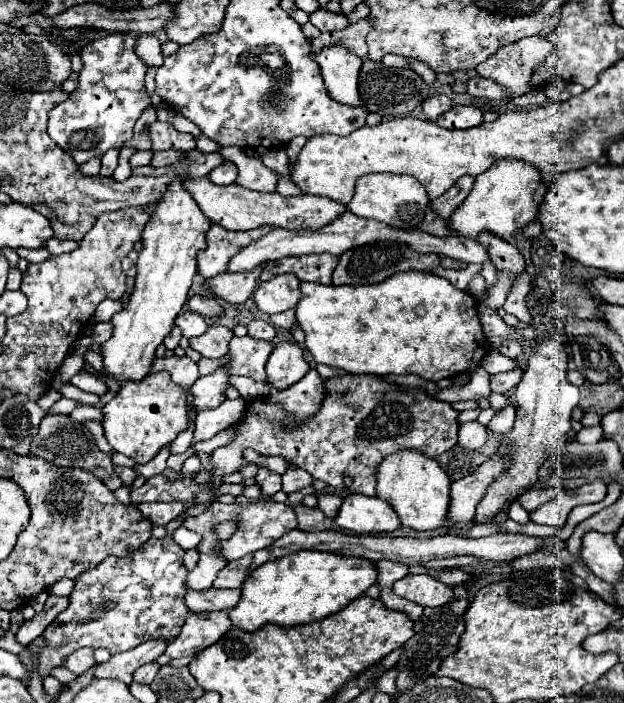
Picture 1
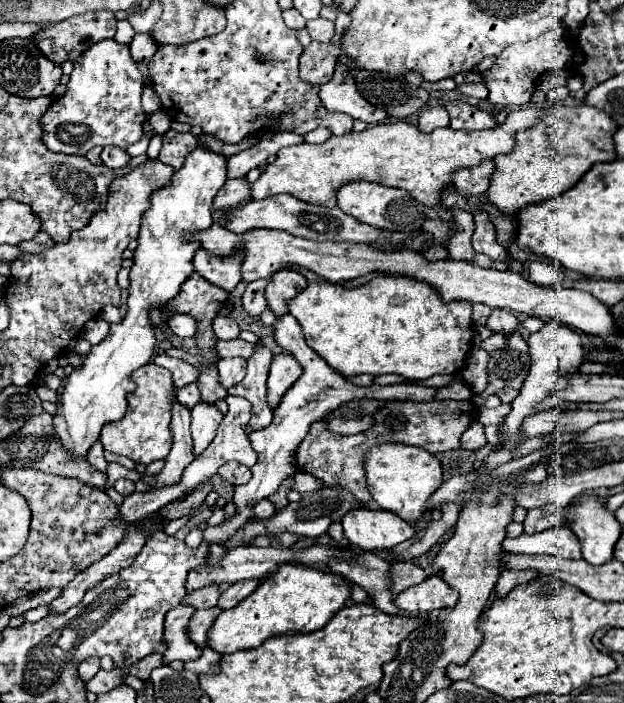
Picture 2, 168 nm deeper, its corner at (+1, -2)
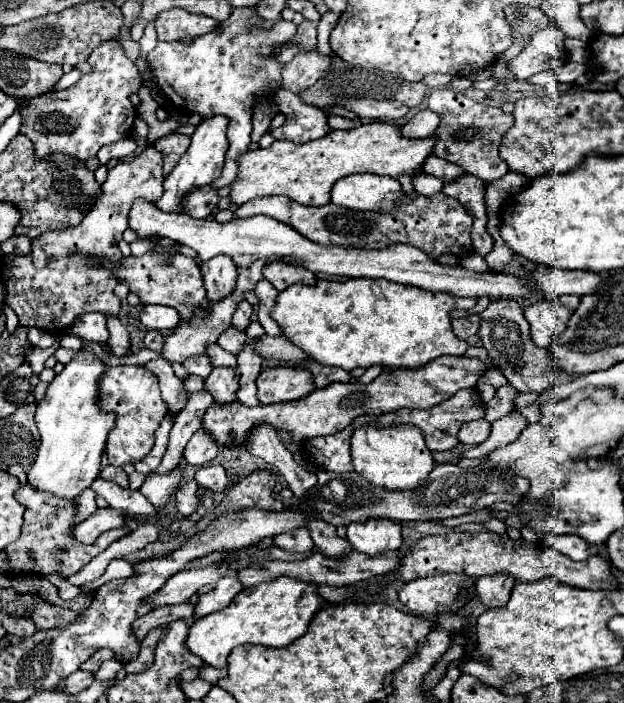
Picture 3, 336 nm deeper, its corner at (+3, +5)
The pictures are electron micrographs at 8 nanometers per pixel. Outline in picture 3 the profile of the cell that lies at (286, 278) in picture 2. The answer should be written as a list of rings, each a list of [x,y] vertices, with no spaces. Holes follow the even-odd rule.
[[[277,260],[277,262],[271,262],[263,268],[263,274],[265,278],[281,292],[285,290],[287,286],[295,284],[295,282],[305,282],[305,284],[317,284],[317,276],[311,274],[307,268],[303,266],[293,266],[293,264],[287,264],[283,260]]]

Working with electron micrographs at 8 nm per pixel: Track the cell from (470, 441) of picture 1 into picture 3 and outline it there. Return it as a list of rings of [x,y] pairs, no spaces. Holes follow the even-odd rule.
[[[483,418],[465,422],[461,426],[461,430],[459,430],[459,442],[465,444],[465,446],[477,446],[477,444],[487,440],[489,428],[491,428],[491,424],[487,420],[483,420]]]

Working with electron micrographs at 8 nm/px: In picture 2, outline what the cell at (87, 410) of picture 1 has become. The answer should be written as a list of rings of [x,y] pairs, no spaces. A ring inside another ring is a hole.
[[[100,441],[94,443],[93,446],[90,448],[87,459],[93,466],[99,469],[99,471],[107,473],[108,463],[105,460],[104,448]]]

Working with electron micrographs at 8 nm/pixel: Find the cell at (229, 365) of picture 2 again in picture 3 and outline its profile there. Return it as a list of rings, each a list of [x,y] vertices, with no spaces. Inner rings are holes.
[[[215,368],[205,380],[205,390],[211,392],[215,404],[231,404],[237,400],[239,372],[233,368]]]

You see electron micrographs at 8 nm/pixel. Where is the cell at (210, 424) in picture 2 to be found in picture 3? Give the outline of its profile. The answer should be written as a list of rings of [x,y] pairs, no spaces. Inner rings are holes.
[[[199,430],[189,440],[189,444],[183,452],[183,458],[191,466],[203,466],[203,464],[211,462],[217,454],[219,454],[219,446],[213,442],[213,438],[207,432]]]

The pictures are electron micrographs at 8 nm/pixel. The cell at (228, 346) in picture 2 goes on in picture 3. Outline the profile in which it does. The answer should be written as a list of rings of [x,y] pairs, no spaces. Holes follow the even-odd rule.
[[[261,336],[261,340],[255,344],[255,350],[263,358],[273,358],[287,366],[301,366],[303,362],[311,360],[311,356],[307,356],[301,348],[297,348],[283,336]]]

